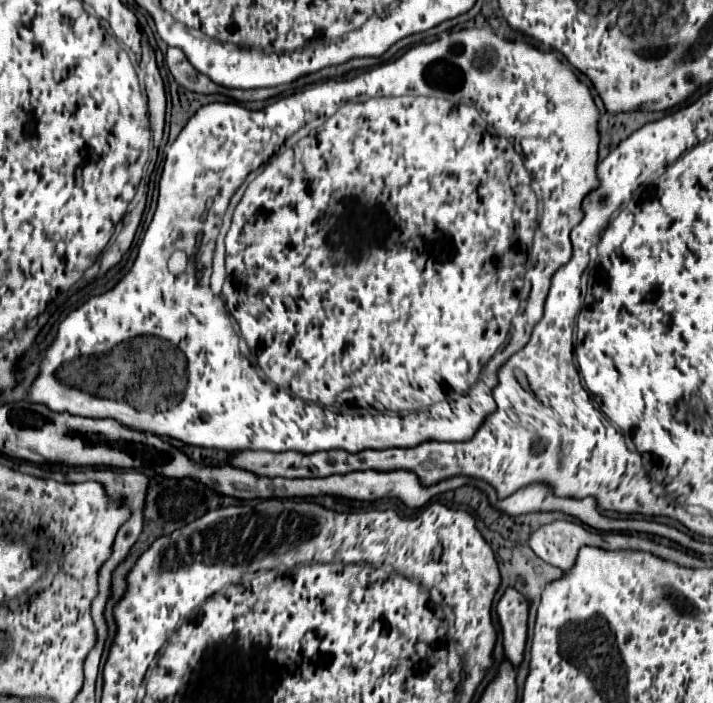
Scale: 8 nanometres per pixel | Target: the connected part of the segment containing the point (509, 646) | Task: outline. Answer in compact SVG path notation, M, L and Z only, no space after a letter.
M506 588L496 604L496 614L502 628L502 644L506 658L518 666L526 646L526 622L528 622L528 602L514 588Z

